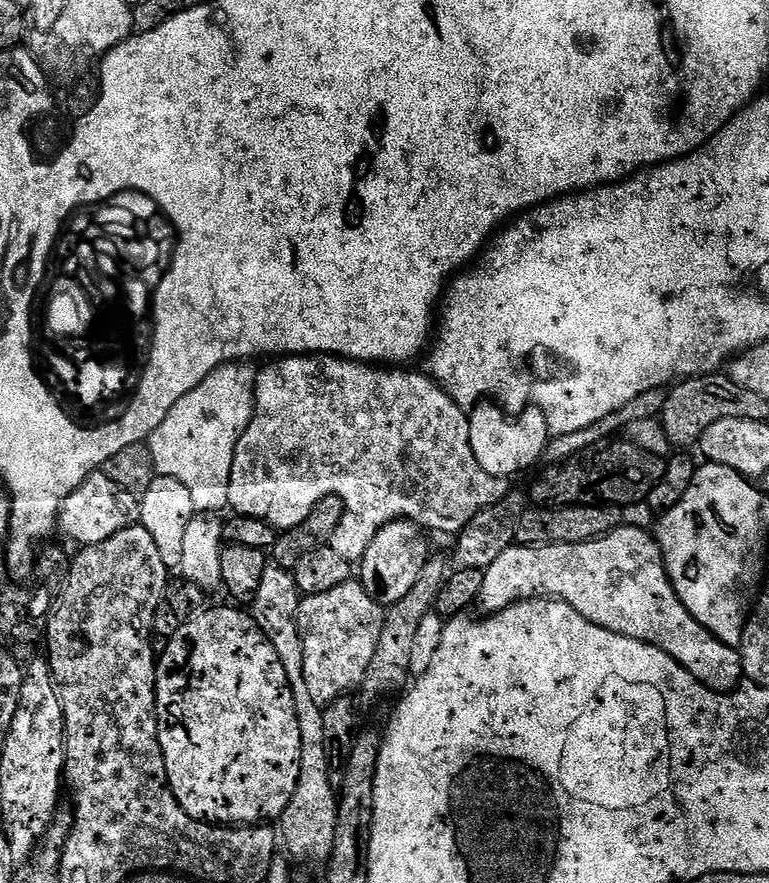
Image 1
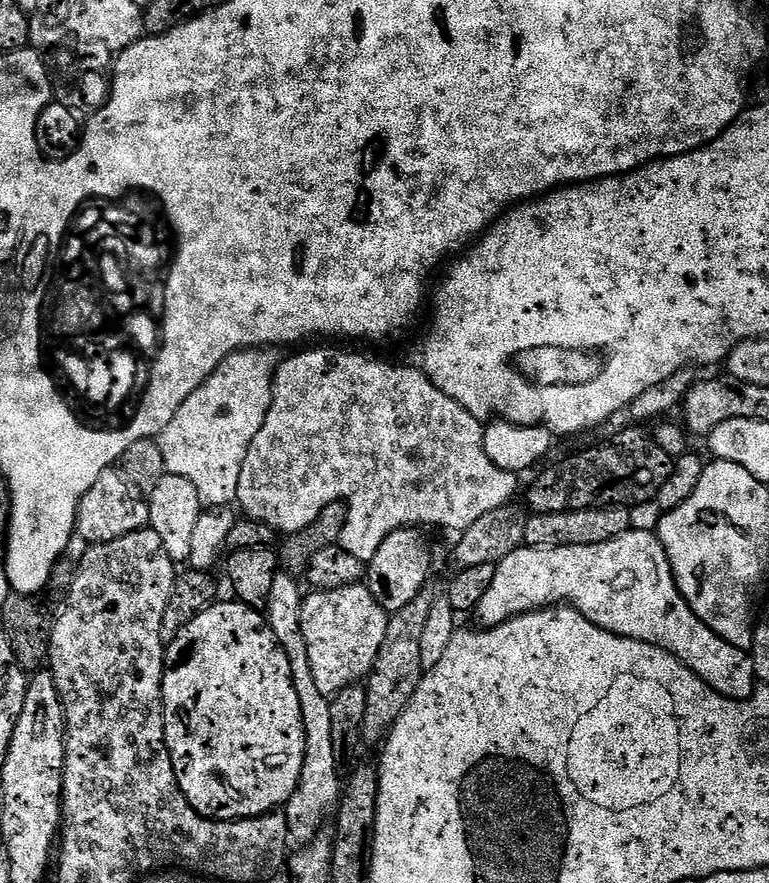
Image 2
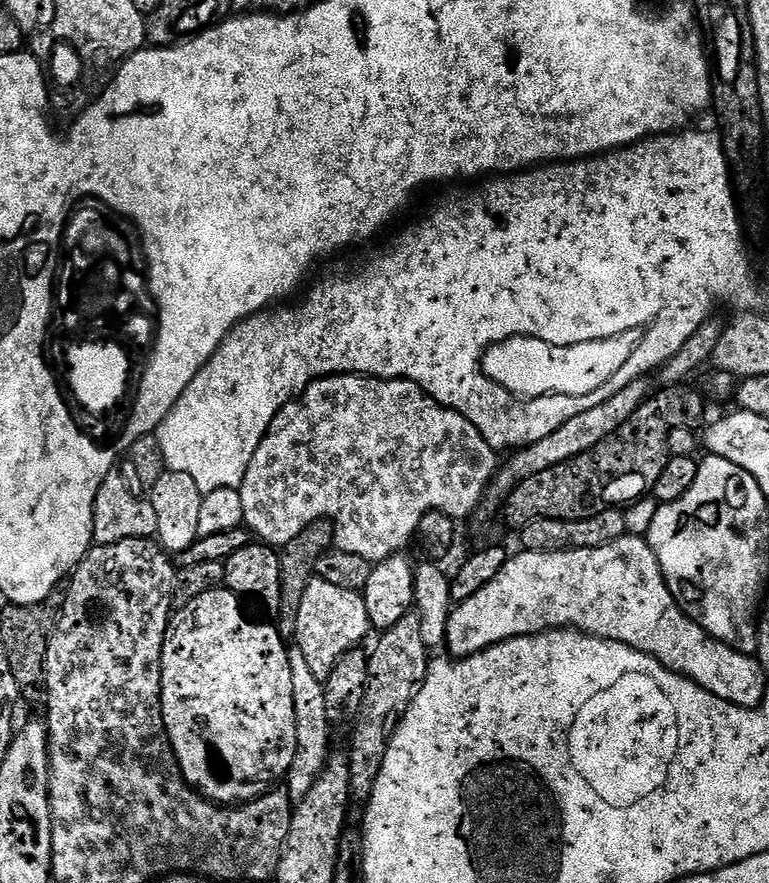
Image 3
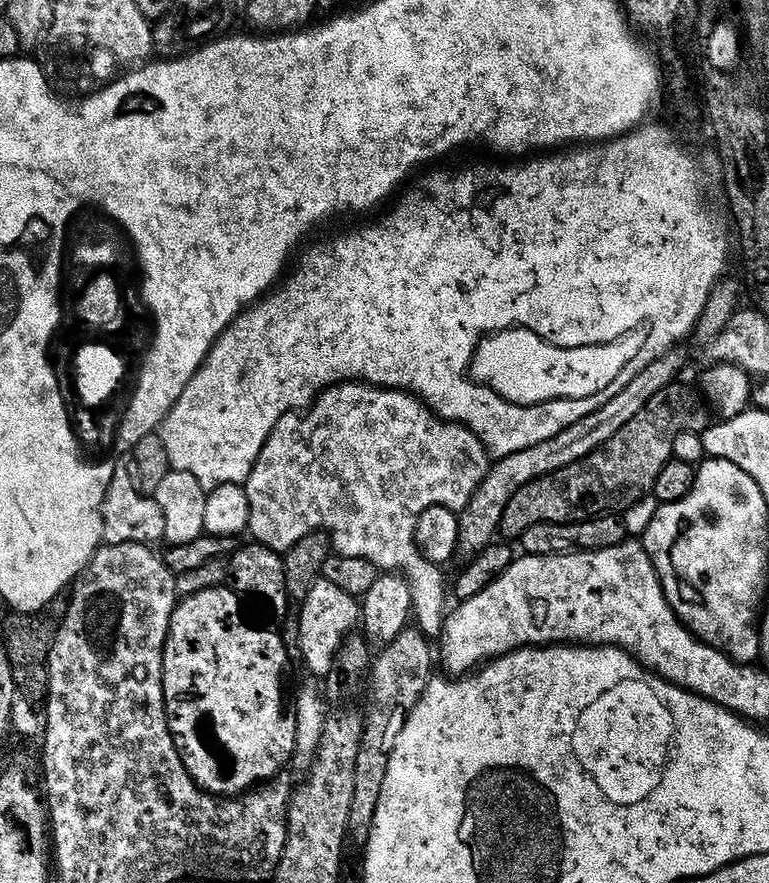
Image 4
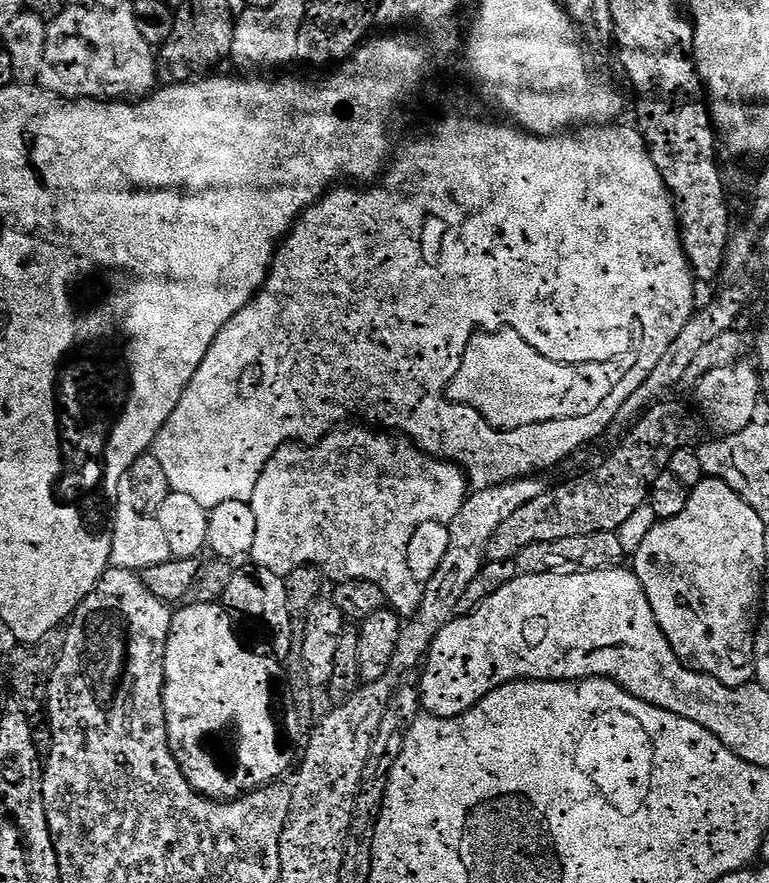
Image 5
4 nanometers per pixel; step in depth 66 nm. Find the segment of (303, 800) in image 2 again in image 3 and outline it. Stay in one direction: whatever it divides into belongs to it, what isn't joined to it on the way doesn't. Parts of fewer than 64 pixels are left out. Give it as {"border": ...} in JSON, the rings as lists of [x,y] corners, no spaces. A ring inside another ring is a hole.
{"border":[[[299,648],[293,649],[291,658],[292,677],[294,678],[295,710],[297,712],[298,748],[297,755],[286,775],[286,790],[294,802],[304,799],[312,790],[319,778],[318,770],[332,750],[330,740],[332,738],[332,721],[327,711],[327,696],[323,681],[310,670],[306,656]]]}

